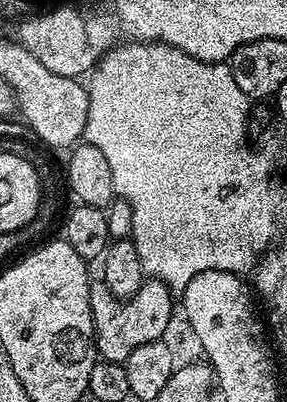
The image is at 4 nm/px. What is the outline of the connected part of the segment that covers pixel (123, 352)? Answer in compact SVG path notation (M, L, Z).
M147 279L142 282L140 291L136 295L120 299L108 291L105 281L91 280L90 310L94 324L94 344L96 353L103 361L117 361L125 363L128 355L136 351L136 347L144 347L144 343L161 341L167 335L166 328L170 325L170 316L176 309L176 301L172 298L172 291L163 281Z

